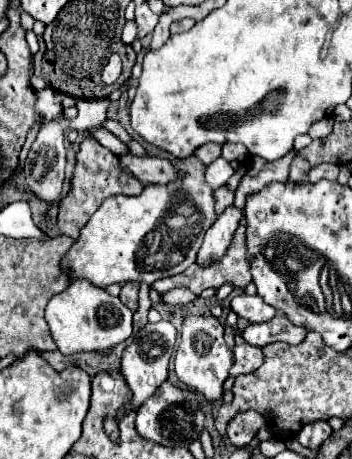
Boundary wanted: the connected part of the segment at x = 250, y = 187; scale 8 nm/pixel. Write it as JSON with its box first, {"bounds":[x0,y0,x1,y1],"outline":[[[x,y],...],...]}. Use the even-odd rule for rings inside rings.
{"bounds":[233,150,297,210],"outline":[[[291,150],[287,156],[283,156],[275,162],[263,160],[259,156],[251,156],[249,164],[247,164],[247,172],[243,174],[243,178],[239,182],[239,188],[235,192],[235,202],[233,204],[243,210],[247,194],[257,192],[257,190],[261,190],[263,186],[267,186],[271,182],[287,182],[289,164],[295,158],[295,154],[297,154],[297,150]]]}

